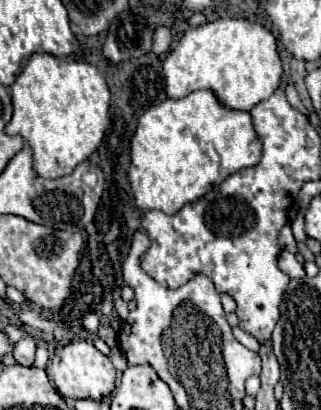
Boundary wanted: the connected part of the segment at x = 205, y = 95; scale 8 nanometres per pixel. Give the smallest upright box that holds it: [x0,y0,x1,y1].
[129,89,261,213]

